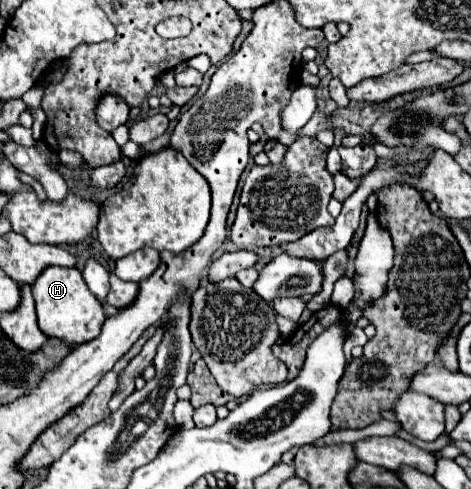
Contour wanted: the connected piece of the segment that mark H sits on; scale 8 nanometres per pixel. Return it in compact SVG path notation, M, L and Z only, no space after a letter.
M47 267L47 271L43 271L33 285L33 297L39 329L47 337L57 337L69 347L77 347L95 339L107 319L107 315L103 315L103 307L99 307L99 301L95 295L91 295L87 283L83 283L81 271L75 267Z

